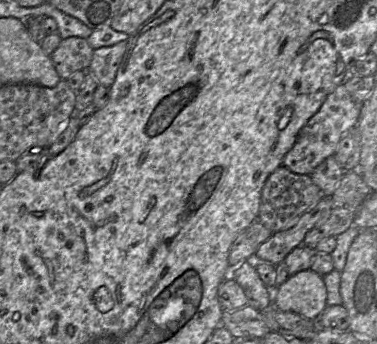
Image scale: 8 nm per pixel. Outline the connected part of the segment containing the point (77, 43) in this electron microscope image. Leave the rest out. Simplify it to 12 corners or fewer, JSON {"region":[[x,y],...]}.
{"region":[[62,39],[50,57],[65,80],[87,71],[87,39]]}

